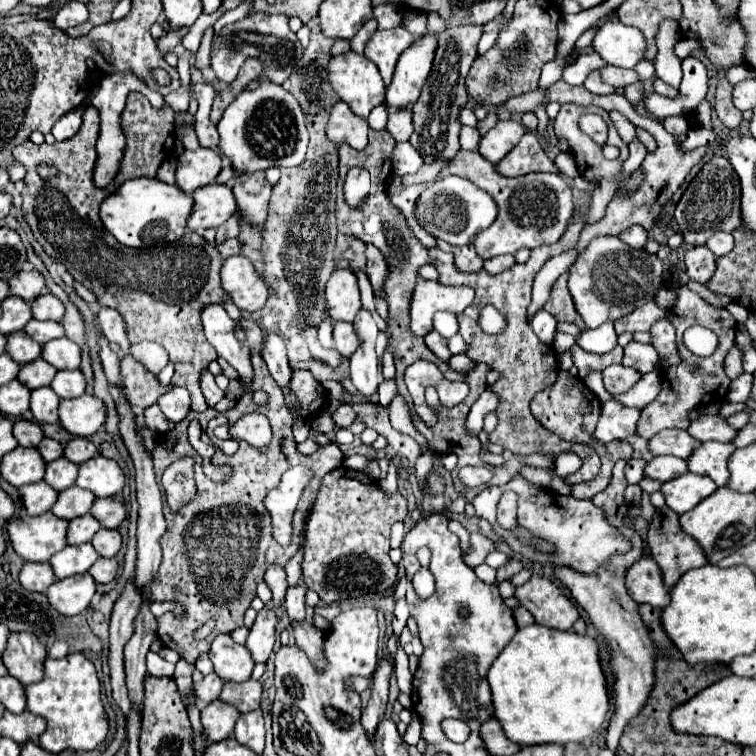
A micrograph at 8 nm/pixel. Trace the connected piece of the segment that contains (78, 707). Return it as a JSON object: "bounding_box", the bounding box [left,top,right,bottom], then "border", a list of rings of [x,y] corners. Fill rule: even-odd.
{"bounding_box":[26,653,108,753],"border":[[[82,653],[66,655],[64,659],[46,659],[46,677],[40,683],[26,687],[26,703],[28,711],[52,711],[38,713],[48,721],[48,729],[40,737],[40,747],[50,753],[60,753],[66,749],[72,751],[92,751],[104,743],[108,737],[108,717],[102,705],[100,681],[96,675],[96,667]]]}

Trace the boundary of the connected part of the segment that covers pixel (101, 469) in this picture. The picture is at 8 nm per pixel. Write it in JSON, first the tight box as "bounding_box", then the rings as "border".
{"bounding_box":[76,455,124,497],"border":[[[96,455],[92,461],[80,465],[76,485],[90,489],[96,497],[114,497],[124,487],[124,471],[114,459]]]}

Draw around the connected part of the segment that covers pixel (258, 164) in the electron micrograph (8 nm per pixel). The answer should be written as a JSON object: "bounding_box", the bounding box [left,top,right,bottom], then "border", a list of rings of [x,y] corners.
{"bounding_box":[218,79,308,173],"border":[[[268,79],[258,81],[258,87],[252,91],[242,91],[224,111],[222,119],[218,121],[218,133],[220,133],[220,145],[218,153],[224,153],[230,157],[232,167],[242,173],[242,171],[264,171],[270,167],[296,167],[304,161],[306,157],[306,147],[308,147],[308,131],[304,125],[304,113],[298,105],[298,101],[282,87],[274,85]]]}

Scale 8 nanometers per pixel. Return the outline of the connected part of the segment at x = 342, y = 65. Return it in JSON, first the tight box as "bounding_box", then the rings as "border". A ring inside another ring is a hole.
{"bounding_box":[330,51,386,117],"border":[[[354,51],[330,59],[330,83],[338,97],[360,117],[368,117],[370,109],[384,103],[386,87],[376,65]]]}

